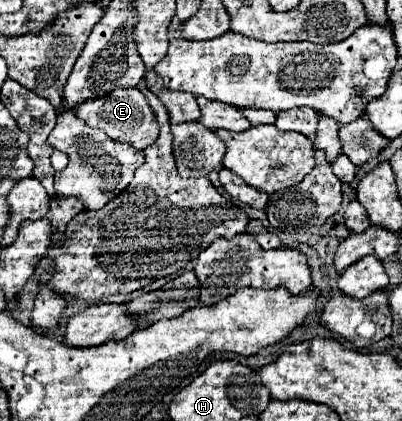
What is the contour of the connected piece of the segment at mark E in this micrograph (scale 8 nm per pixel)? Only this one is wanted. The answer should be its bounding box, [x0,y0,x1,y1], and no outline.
[73,87,159,151]

